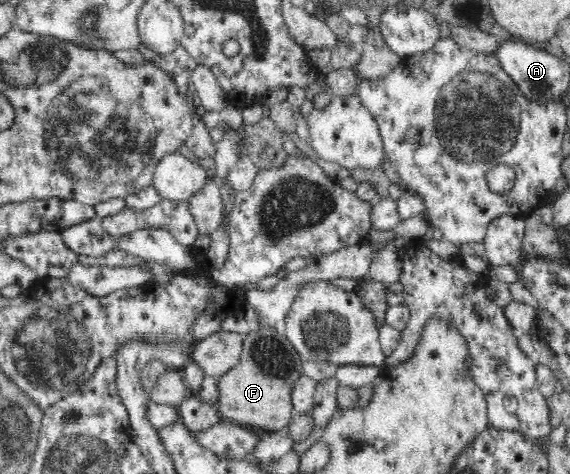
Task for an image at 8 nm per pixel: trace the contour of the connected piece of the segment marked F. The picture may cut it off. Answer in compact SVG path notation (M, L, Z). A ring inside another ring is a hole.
M256 327L244 337L242 363L220 379L219 410L225 421L276 432L292 422L291 391L301 375L302 360L279 328Z

